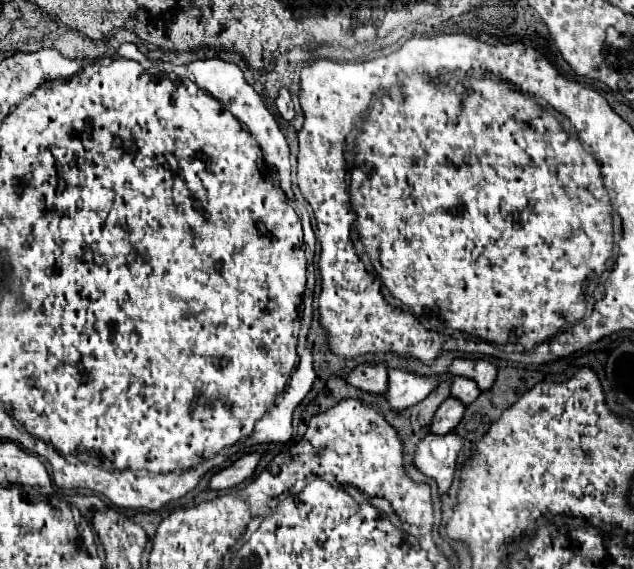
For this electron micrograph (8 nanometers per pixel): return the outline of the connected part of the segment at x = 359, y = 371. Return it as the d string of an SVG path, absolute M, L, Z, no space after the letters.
M385 362L379 364L359 364L357 368L353 368L353 372L347 376L347 382L355 388L361 388L365 392L373 392L373 394L383 394L387 392L387 376L389 368Z

